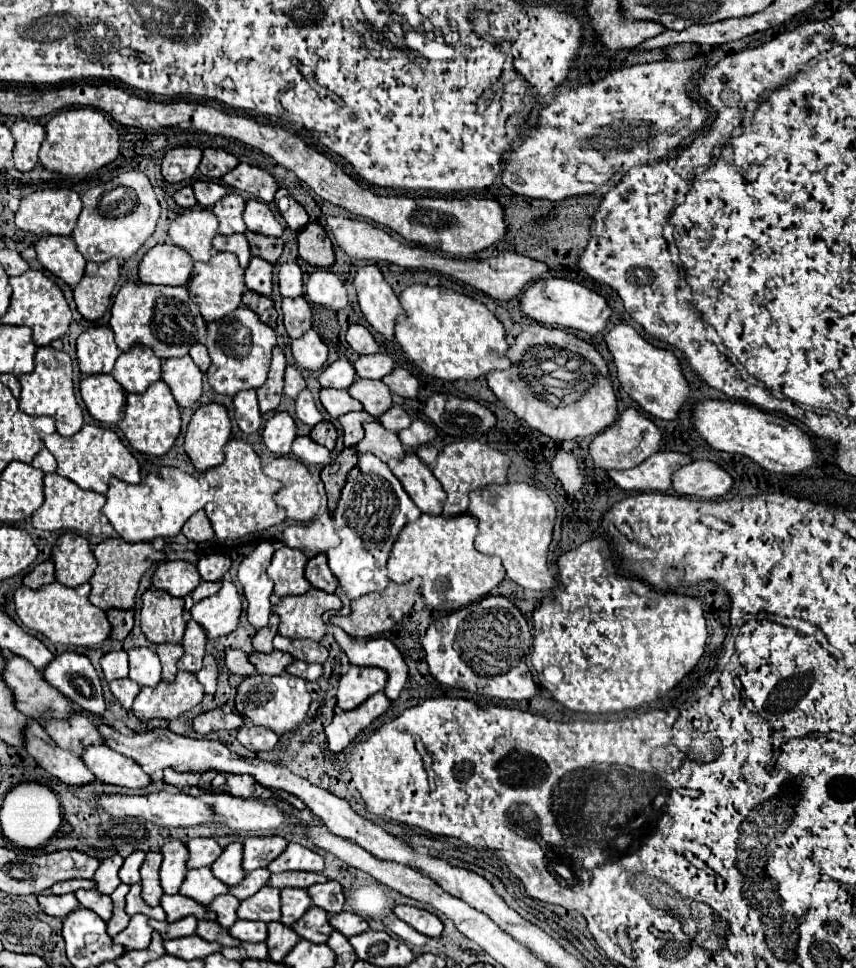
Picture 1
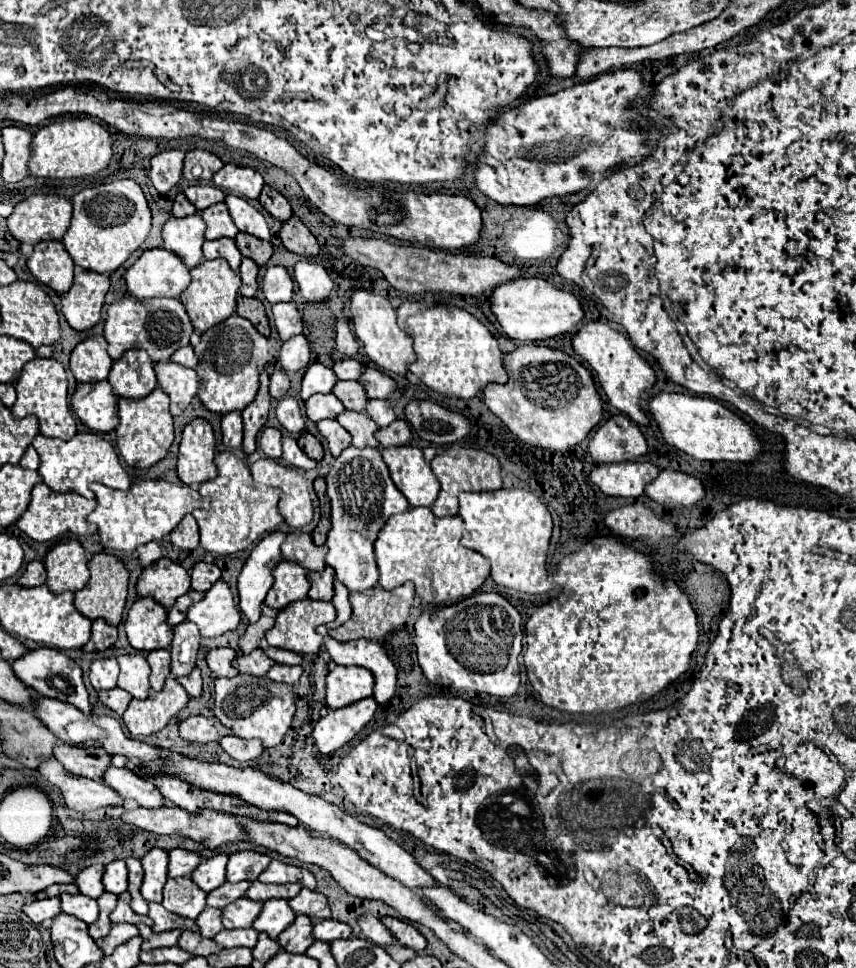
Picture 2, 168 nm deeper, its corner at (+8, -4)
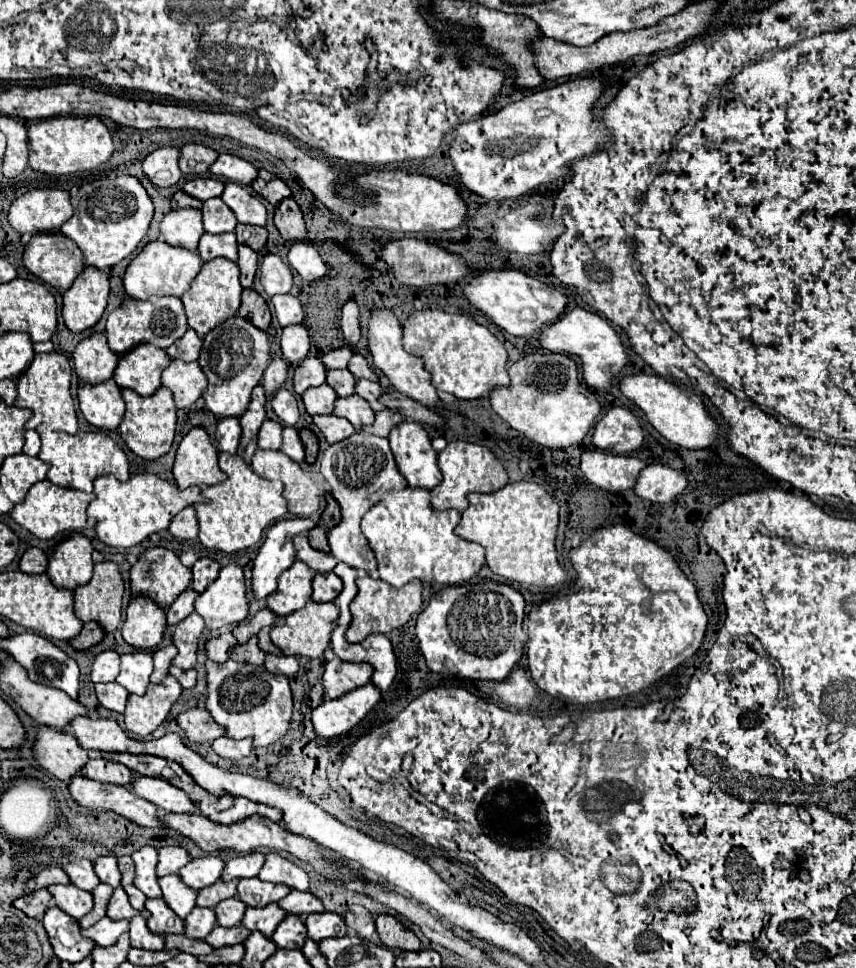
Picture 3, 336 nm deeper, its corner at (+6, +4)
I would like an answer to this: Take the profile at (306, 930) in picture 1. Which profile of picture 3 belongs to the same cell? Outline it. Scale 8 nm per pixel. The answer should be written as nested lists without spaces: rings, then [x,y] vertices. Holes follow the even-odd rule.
[[[293,914],[285,916],[285,920],[277,926],[275,934],[271,936],[271,940],[279,948],[295,948],[295,950],[301,950],[305,938],[307,938],[305,924],[299,916],[293,916]]]

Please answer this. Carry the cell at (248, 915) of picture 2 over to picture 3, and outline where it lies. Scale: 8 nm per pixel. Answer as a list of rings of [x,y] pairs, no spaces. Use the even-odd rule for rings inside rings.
[[[227,898],[225,902],[219,902],[219,904],[215,906],[217,924],[219,924],[219,926],[225,926],[225,928],[239,926],[245,910],[247,910],[247,906],[245,906],[239,898]]]

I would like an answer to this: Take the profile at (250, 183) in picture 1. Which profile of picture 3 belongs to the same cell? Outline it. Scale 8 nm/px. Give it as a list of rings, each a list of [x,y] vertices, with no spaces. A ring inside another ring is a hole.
[[[219,154],[209,172],[225,180],[233,180],[237,184],[251,184],[257,178],[257,168],[253,164],[231,154]]]

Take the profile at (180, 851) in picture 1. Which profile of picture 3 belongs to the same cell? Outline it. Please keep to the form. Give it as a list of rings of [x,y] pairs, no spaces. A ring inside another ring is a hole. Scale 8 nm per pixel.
[[[143,846],[141,850],[131,854],[135,862],[135,880],[133,884],[147,896],[147,898],[161,898],[161,888],[157,886],[155,866],[157,866],[157,850],[151,846]]]

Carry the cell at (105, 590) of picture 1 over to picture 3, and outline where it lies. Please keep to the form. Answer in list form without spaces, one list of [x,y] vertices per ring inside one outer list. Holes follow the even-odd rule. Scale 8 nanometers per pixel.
[[[115,562],[95,564],[89,584],[75,588],[75,616],[81,622],[97,622],[105,632],[113,632],[121,622],[123,578]]]

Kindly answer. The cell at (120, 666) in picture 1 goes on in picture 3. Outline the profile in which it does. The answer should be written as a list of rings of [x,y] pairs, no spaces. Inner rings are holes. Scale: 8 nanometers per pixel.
[[[113,650],[101,652],[91,666],[91,680],[93,682],[115,682],[117,674],[119,674],[119,654]]]

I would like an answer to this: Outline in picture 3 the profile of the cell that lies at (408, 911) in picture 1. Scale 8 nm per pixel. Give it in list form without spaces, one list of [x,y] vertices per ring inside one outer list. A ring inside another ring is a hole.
[[[381,914],[375,918],[375,926],[377,926],[377,934],[381,940],[381,946],[385,948],[399,948],[399,950],[413,950],[417,952],[421,942],[419,938],[403,928],[403,924],[399,924],[393,916],[389,914]]]

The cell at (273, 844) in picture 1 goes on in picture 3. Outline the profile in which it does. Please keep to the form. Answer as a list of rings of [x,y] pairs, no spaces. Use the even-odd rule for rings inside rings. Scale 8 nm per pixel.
[[[261,852],[235,856],[225,864],[221,880],[227,882],[227,880],[235,880],[235,878],[239,878],[239,880],[241,878],[253,878],[259,874],[263,862],[265,862],[265,854],[261,854]]]

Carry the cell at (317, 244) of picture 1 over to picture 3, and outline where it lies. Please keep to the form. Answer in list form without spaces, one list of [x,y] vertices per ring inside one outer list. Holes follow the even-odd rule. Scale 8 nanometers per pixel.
[[[285,198],[283,202],[277,204],[275,208],[275,226],[281,232],[281,236],[285,240],[305,240],[307,236],[307,228],[303,222],[303,214],[301,208],[297,206],[297,202],[293,198]]]

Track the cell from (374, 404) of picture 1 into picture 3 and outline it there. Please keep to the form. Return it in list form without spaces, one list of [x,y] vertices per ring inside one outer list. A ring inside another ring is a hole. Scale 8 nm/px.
[[[327,370],[327,384],[337,396],[351,396],[355,392],[355,376],[349,370]]]

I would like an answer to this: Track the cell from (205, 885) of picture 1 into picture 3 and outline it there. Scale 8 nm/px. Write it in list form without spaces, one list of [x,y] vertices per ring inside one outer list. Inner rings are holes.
[[[177,874],[165,876],[159,880],[159,886],[163,890],[163,900],[167,902],[167,906],[179,916],[185,918],[193,908],[195,908],[195,900],[197,900],[197,892],[189,886],[183,884],[183,880]]]

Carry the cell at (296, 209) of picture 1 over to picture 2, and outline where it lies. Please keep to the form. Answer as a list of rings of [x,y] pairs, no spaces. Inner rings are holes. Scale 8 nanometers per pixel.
[[[265,186],[265,188],[263,188],[263,192],[261,192],[261,196],[259,196],[259,202],[261,202],[261,206],[263,206],[273,218],[277,218],[277,220],[281,220],[281,222],[293,216],[287,198],[285,198],[283,194],[279,194],[277,190],[273,190],[271,186]]]

